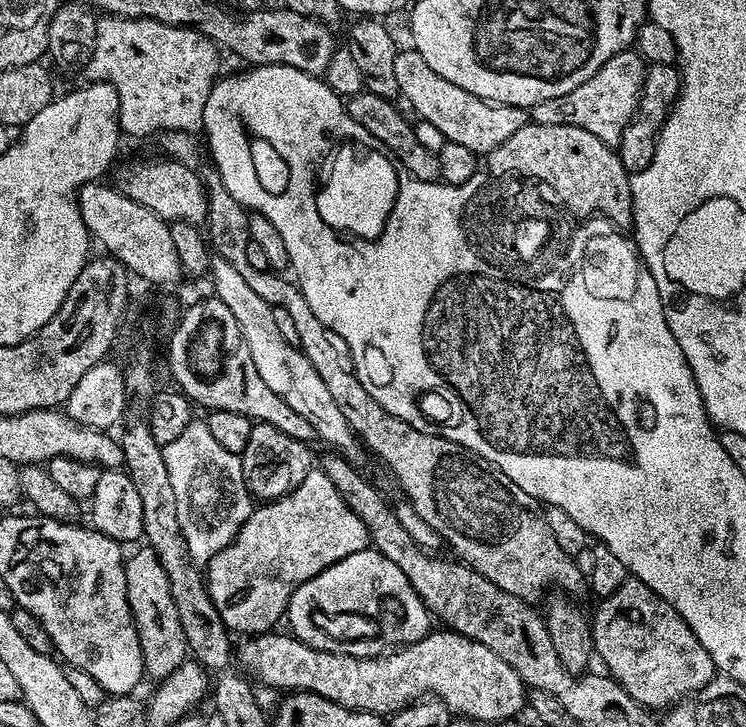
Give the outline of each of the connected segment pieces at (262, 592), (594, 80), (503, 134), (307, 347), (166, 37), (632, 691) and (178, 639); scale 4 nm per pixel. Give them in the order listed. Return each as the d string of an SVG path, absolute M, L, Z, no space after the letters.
M313 470L309 472L307 478L298 485L298 487L290 493L289 496L282 496L279 500L271 502L264 502L259 505L251 514L247 522L240 527L240 533L237 534L232 543L225 546L218 553L213 556L206 564L206 579L208 582L208 593L214 602L214 606L218 610L218 614L222 618L222 622L227 626L229 633L236 634L236 632L248 632L244 634L259 634L277 627L276 624L281 623L282 617L288 611L288 603L292 595L296 593L297 588L304 584L310 578L314 578L322 570L326 570L331 564L337 564L342 558L346 558L350 554L360 552L363 548L369 547L370 541L368 538L368 531L366 526L358 518L358 514L354 510L348 508L346 502L342 498L342 494L338 494L338 490L334 486L334 482L330 482L330 478L326 478L323 470Z
M625 50L614 54L614 58L610 58L594 75L586 78L582 86L570 90L570 94L562 94L533 106L530 110L531 119L538 124L578 126L582 130L590 130L594 138L606 145L619 145L626 126L640 104L645 71L646 61L639 51Z
M408 46L405 52L404 49L397 51L394 78L402 100L417 112L415 115L419 119L438 126L445 140L459 142L466 146L466 150L474 150L477 154L487 154L502 146L510 134L518 134L518 130L522 130L522 126L530 120L529 113L523 108L494 104L470 94L470 90L462 90L462 86L454 86L454 82L446 82L446 78L435 72L430 62L426 62L426 58L422 58L422 54L418 54L412 46Z
M208 166L208 169L203 169L202 179L208 193L208 219L206 221L208 232L206 228L206 236L215 255L230 262L230 266L234 266L234 270L238 270L238 274L242 274L246 286L250 286L250 290L254 290L254 294L258 294L258 298L271 304L273 309L279 310L281 313L284 311L288 315L288 320L292 323L293 330L296 331L297 337L295 336L295 339L298 341L300 351L304 353L310 366L314 366L314 370L318 370L318 378L322 378L322 382L326 382L326 390L330 390L338 410L342 410L346 422L350 422L352 431L356 433L361 445L367 451L369 448L396 475L397 482L408 495L405 496L407 503L411 504L412 509L439 534L441 541L445 545L449 544L457 552L453 553L468 567L473 568L478 574L482 574L490 582L494 582L494 586L506 590L506 594L514 594L519 600L535 602L534 600L538 599L537 601L539 601L549 591L547 588L551 584L556 587L553 589L564 594L576 594L580 587L583 589L586 584L585 573L582 568L580 572L579 566L576 565L579 563L573 557L565 554L562 546L558 546L558 542L554 542L554 534L550 534L550 526L546 526L541 501L526 494L526 490L522 490L522 486L518 486L510 478L506 478L506 474L502 474L500 468L493 466L489 460L482 458L477 452L471 452L458 442L450 442L445 436L431 436L422 430L414 430L414 426L410 426L405 420L390 414L382 405L374 402L374 398L370 398L370 394L366 394L362 382L358 382L356 367L350 354L350 346L346 346L346 342L341 336L323 324L318 318L318 314L314 314L314 310L310 310L310 302L306 302L299 287L293 281L291 284L290 281L283 280L285 278L283 275L271 270L266 272L254 270L254 266L250 266L250 261L246 259L246 246L250 242L249 213L226 190L220 173L216 171L215 167Z
M104 14L96 22L96 45L86 71L92 75L89 77L93 81L107 82L115 90L120 103L120 127L127 135L129 132L132 136L148 136L161 130L196 134L204 127L206 98L218 79L219 54L217 45L192 28L163 24L158 20L132 20L128 16Z
M629 578L622 582L622 586L618 586L618 590L614 590L614 594L603 597L597 604L600 605L596 608L596 617L592 616L590 620L595 655L608 667L605 668L607 675L618 681L628 691L630 698L637 700L645 709L667 710L713 683L718 669L706 646L698 642L694 630L690 630L682 614L678 614L678 610L674 610L666 598L646 586L646 582Z
M140 546L133 556L129 555L125 559L124 573L128 605L140 639L145 673L149 677L153 676L153 681L165 680L174 674L174 670L178 670L178 666L189 655L186 634L182 634L182 622L178 622L178 606L174 606L174 598L170 598L170 582L166 582L166 570L162 570L162 562L158 562L152 548Z

